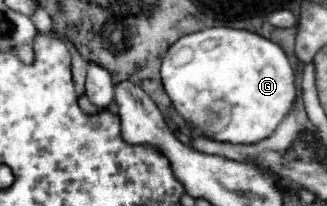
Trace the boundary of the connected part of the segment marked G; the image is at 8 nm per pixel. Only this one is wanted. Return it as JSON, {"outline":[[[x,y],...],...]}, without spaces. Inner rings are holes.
{"outline":[[[209,27],[181,37],[163,57],[161,79],[175,111],[203,137],[227,143],[267,139],[295,105],[295,73],[283,49],[245,29]]]}

